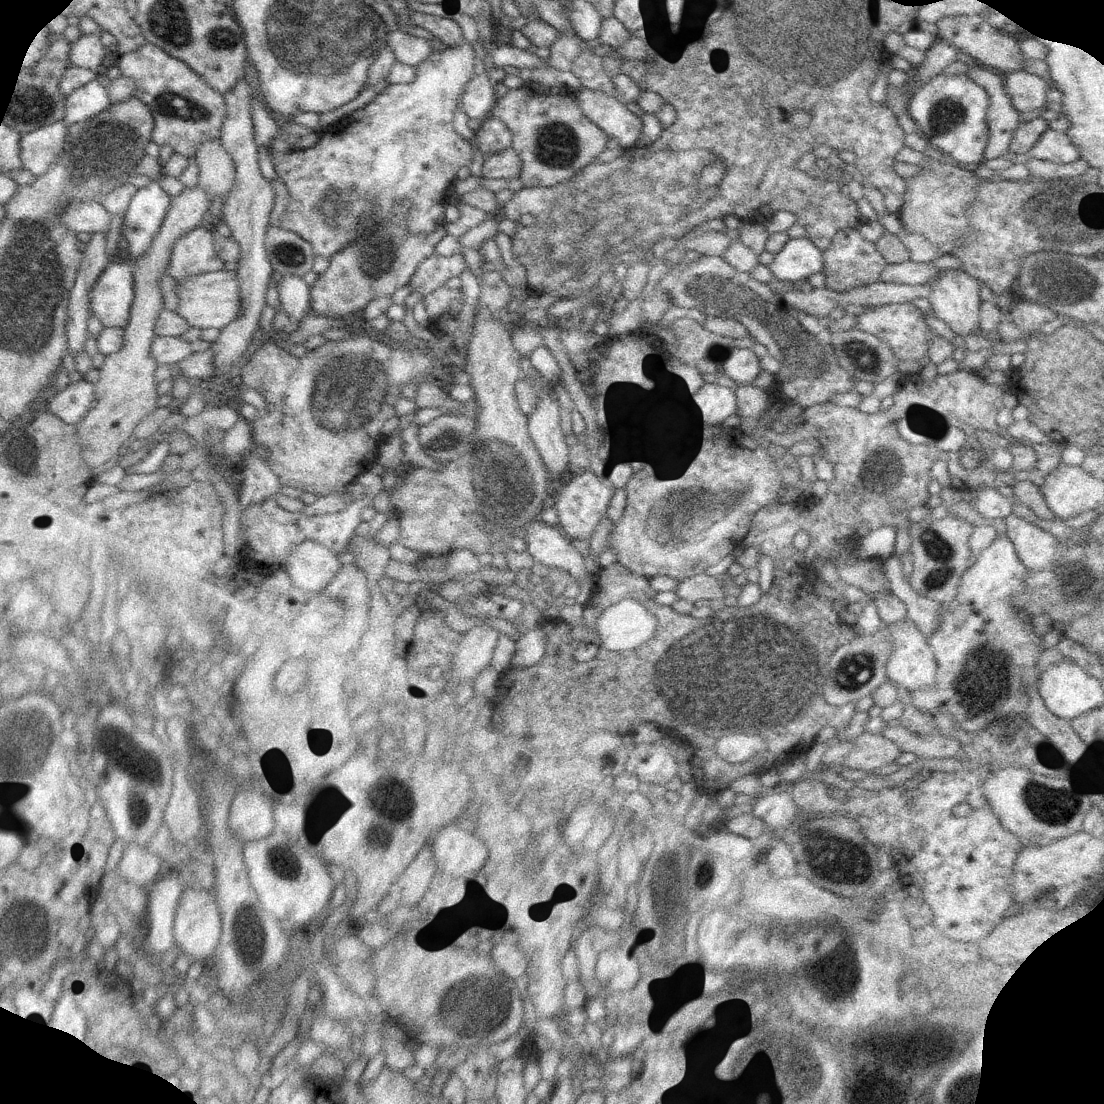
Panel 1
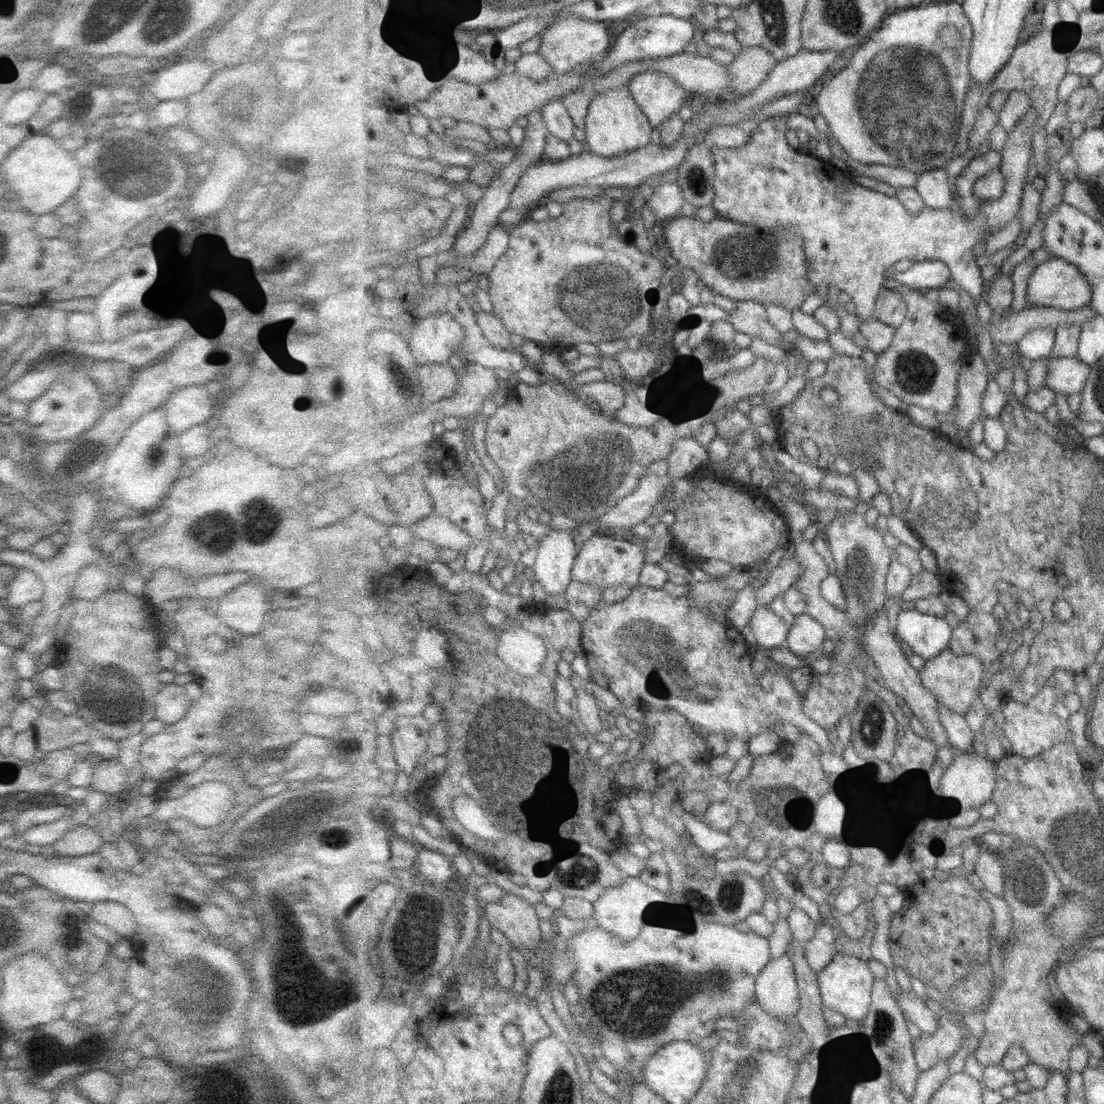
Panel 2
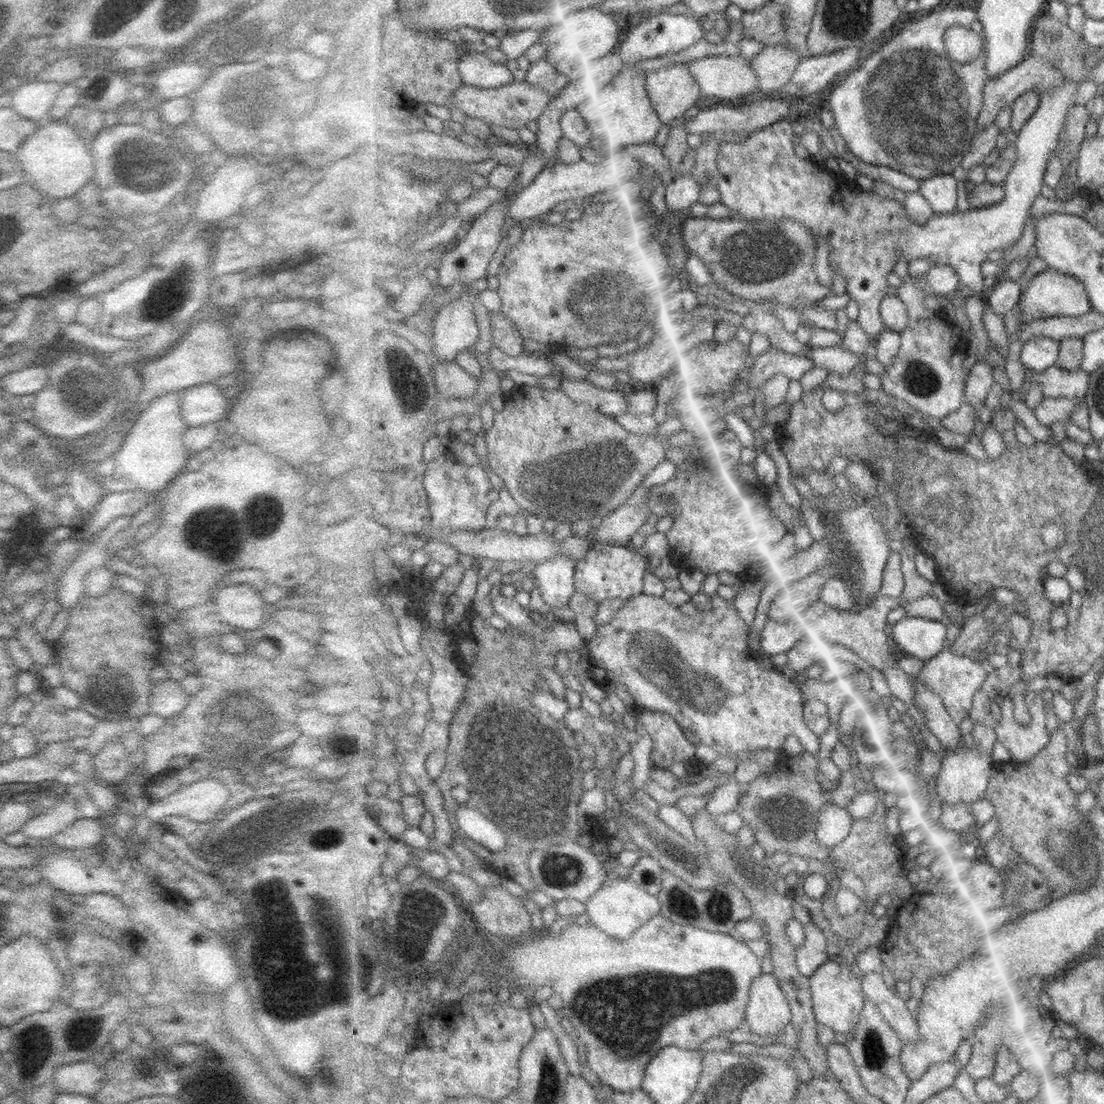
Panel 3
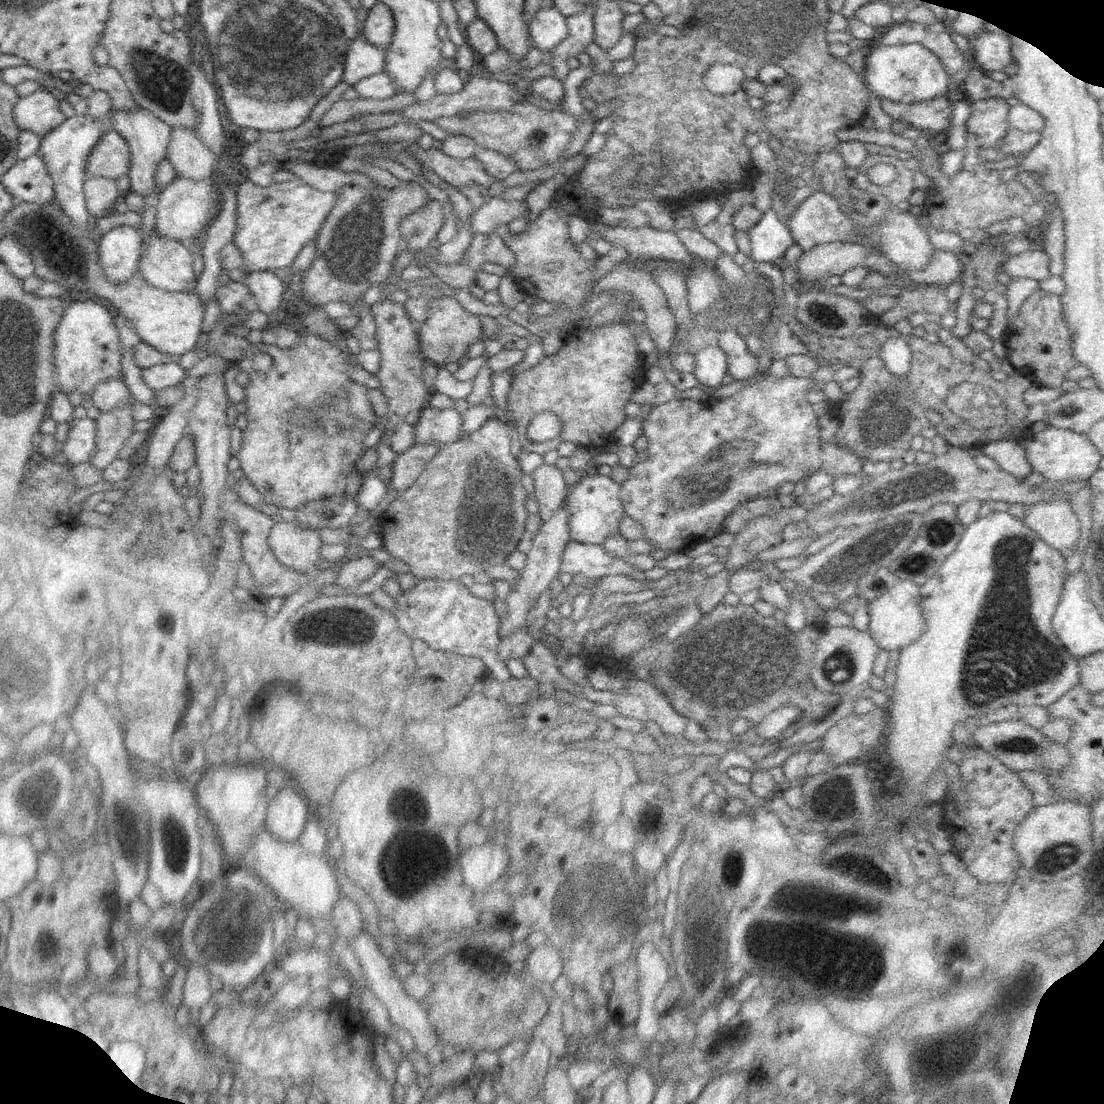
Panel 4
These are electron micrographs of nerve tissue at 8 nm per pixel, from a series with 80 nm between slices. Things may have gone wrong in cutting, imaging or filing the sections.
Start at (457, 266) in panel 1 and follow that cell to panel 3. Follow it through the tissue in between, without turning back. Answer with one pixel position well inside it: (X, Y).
(760, 322)

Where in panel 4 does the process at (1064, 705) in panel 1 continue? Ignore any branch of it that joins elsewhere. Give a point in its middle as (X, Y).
(1077, 622)

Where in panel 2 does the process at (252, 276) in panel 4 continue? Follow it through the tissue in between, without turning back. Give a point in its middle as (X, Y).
(667, 201)

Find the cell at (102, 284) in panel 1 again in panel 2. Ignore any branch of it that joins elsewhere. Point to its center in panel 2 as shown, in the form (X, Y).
(571, 43)

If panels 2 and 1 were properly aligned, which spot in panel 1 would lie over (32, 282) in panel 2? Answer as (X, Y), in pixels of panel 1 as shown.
(72, 888)

